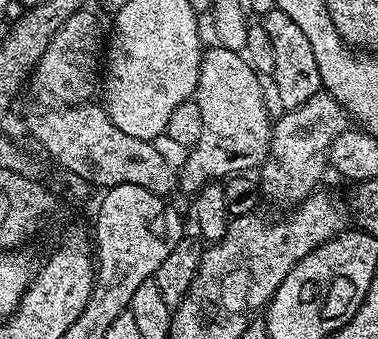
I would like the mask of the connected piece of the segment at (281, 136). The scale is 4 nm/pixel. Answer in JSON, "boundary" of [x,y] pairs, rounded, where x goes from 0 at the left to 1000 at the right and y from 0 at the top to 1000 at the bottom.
{"boundary":[[[860,265],[828,274],[807,310],[775,316],[746,330],[749,342],[725,354],[717,381],[717,425],[706,466],[680,504],[680,537],[693,572],[728,599],[778,605],[812,584],[847,549],[854,501],[870,493],[876,419],[902,389],[921,383],[918,324]]]}

